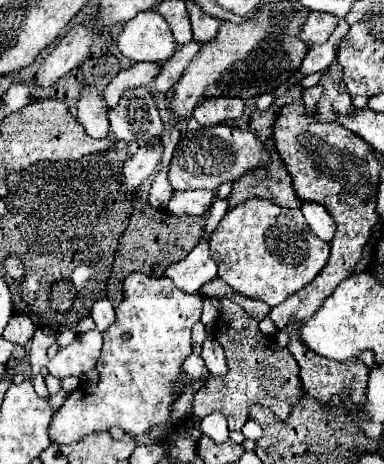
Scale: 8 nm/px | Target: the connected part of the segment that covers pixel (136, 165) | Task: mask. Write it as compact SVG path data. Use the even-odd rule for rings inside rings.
M155 138L155 140L151 140L149 146L139 148L135 152L135 156L127 160L127 166L123 166L125 184L121 186L121 190L125 190L125 192L139 190L141 182L155 172L157 164L161 162L163 150L165 150L165 140L163 138Z

